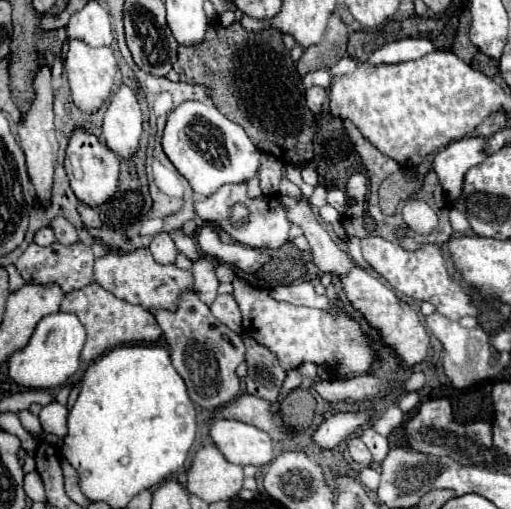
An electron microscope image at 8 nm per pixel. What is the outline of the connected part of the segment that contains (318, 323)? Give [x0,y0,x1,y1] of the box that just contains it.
[232,278,374,374]

